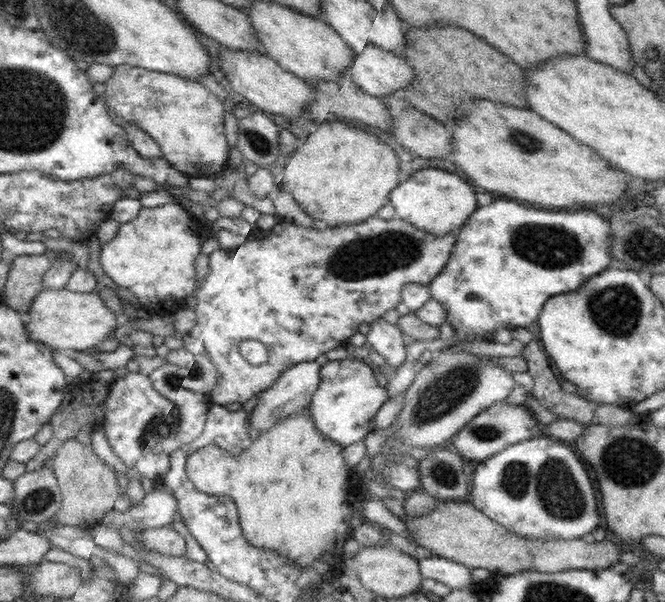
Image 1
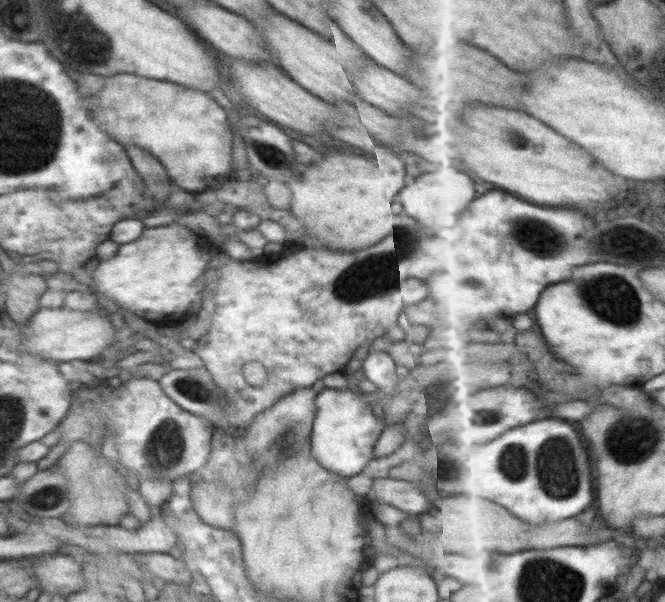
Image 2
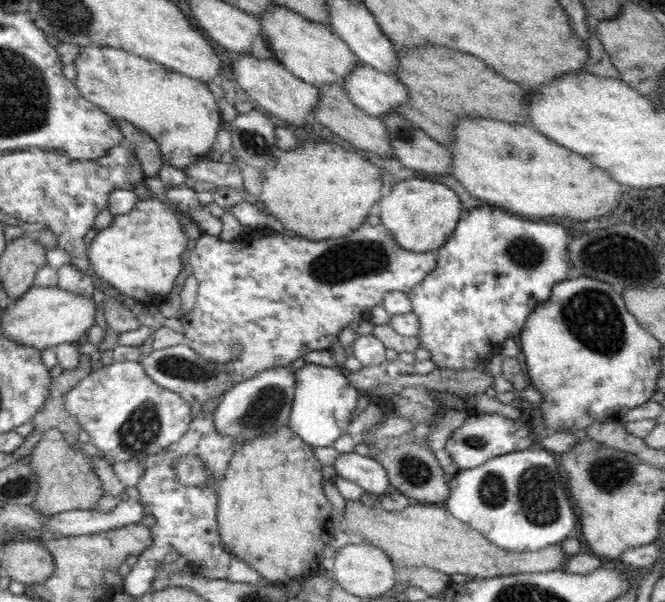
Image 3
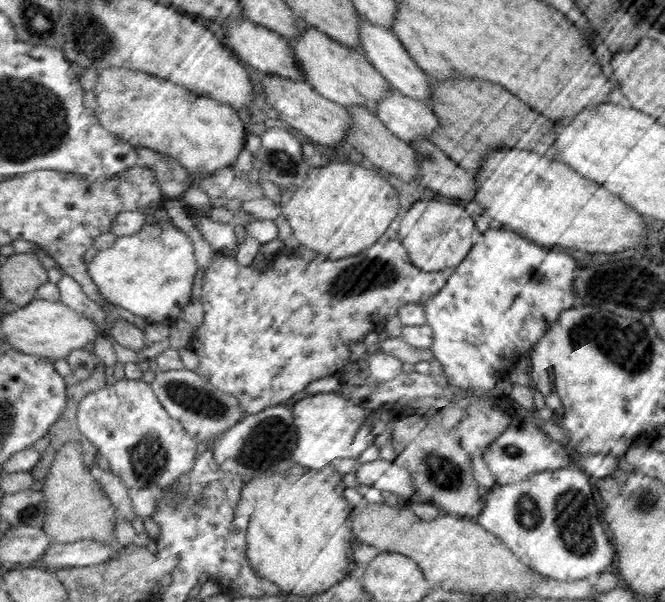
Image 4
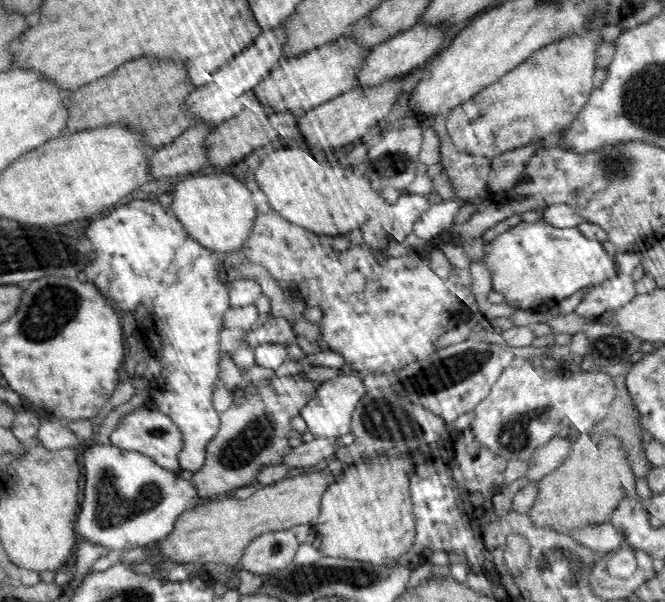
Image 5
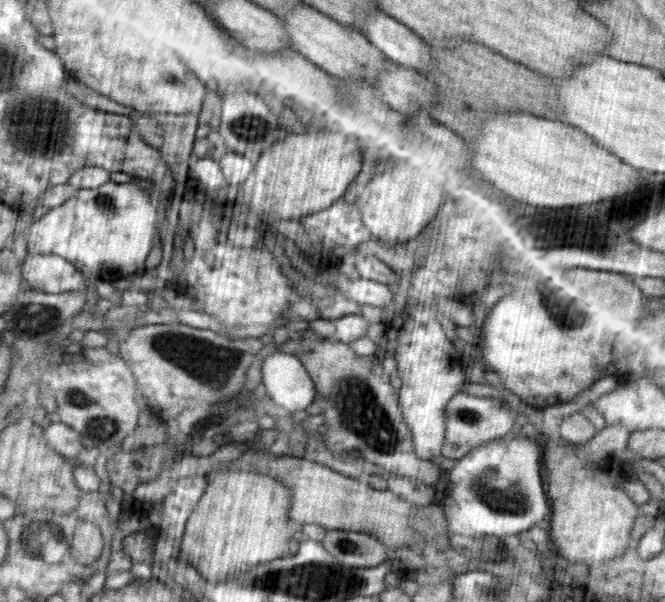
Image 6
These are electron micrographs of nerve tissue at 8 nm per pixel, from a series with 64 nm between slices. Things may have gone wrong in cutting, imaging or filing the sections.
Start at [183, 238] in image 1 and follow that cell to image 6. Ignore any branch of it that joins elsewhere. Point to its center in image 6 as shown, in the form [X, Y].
[113, 227]

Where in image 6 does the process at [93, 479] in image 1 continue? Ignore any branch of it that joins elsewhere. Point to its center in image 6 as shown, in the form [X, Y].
[23, 469]

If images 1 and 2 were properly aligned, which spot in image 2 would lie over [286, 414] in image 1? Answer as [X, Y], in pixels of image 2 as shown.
[289, 444]

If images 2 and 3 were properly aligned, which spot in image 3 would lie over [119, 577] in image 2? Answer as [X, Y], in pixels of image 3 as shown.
[91, 557]

